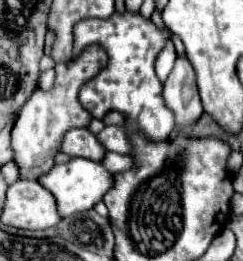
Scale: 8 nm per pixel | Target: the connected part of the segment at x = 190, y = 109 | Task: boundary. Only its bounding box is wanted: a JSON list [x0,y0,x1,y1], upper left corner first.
[163,54,201,132]

